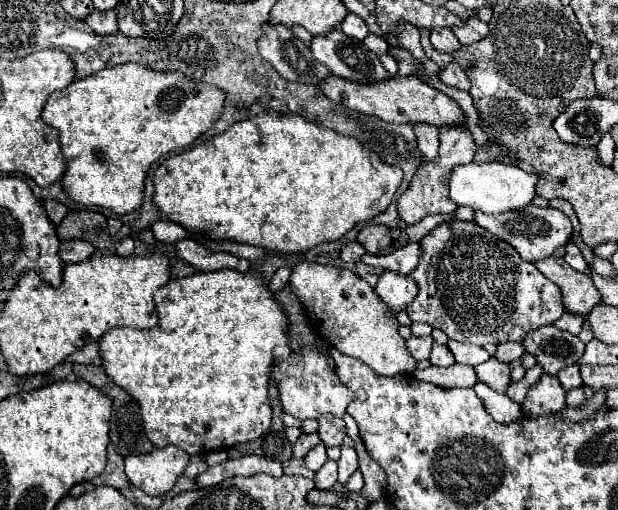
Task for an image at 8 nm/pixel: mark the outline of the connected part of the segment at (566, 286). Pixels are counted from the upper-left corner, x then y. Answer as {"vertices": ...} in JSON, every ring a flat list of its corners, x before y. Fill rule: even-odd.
{"vertices":[[544,258,536,262,536,268,562,290,562,302,568,312,588,314,600,304,600,292,594,288,588,274,576,272,566,264,564,258]]}

